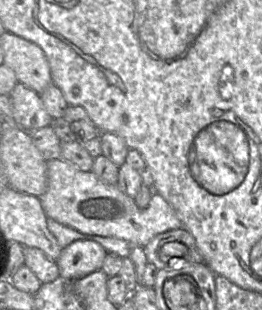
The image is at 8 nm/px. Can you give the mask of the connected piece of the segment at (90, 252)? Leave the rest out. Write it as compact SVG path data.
M76 240L64 248L56 263L60 276L67 279L85 277L102 270L107 251L92 240Z

